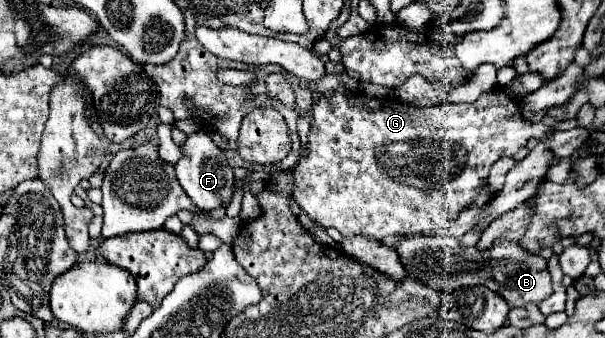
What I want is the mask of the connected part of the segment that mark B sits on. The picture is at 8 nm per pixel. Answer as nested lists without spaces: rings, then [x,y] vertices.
[[[413,235],[395,245],[395,251],[411,279],[419,279],[435,291],[451,293],[461,287],[485,285],[507,299],[509,307],[523,307],[527,303],[539,305],[551,295],[551,277],[547,261],[539,255],[529,255],[521,245],[493,243],[491,249],[479,251],[479,247],[463,247],[455,237],[441,235]]]

